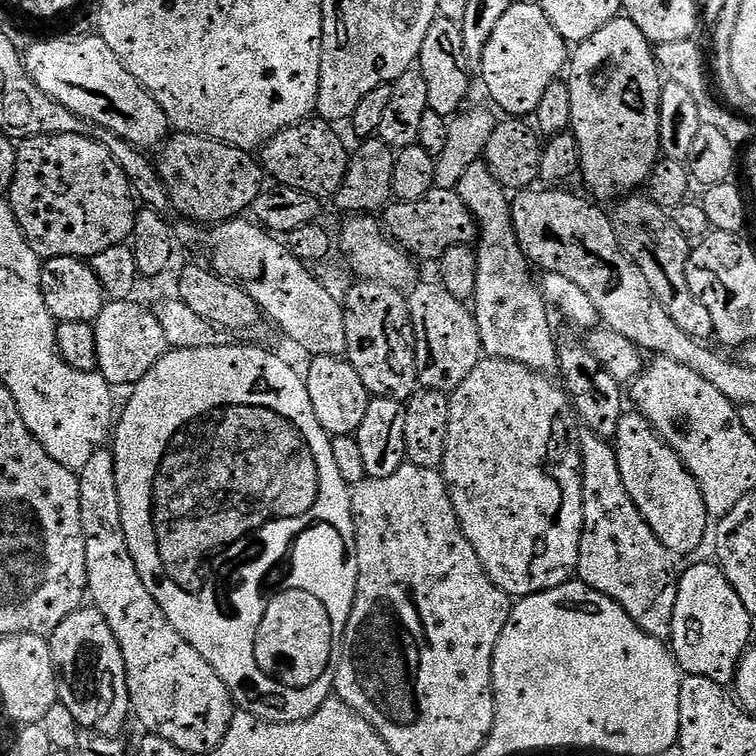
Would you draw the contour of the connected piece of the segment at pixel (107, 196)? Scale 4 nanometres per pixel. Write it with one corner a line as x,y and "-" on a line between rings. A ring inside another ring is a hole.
75,132
61,136
33,136
30,144
33,144
32,152
17,151
16,173
7,199
34,254
45,261
63,256
91,258
102,254
102,250
110,250
110,246
125,243
135,233
138,204
132,201
134,188
122,166
118,166
108,153
107,146

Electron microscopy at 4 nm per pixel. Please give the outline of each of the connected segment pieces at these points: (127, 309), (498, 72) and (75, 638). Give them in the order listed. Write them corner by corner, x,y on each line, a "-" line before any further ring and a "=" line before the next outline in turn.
131,299
105,303
100,316
94,321
97,344
96,367
100,375
105,376
113,386
119,384
135,386
170,348
166,342
166,334
162,334
162,326
158,326
155,311
149,310
143,303
132,303
=
514,2
486,42
478,72
484,75
489,98
505,112
505,117
528,118
538,110
546,88
561,79
569,57
569,45
558,34
539,3
=
81,606
72,611
52,631
50,643
54,664
60,667
60,672
58,671
59,703
65,704
70,710
70,714
74,714
74,718
81,729
119,737
128,716
130,720
132,699
128,693
128,675
124,665
124,655
120,649
120,640
114,636
106,618
103,617
99,609
93,606

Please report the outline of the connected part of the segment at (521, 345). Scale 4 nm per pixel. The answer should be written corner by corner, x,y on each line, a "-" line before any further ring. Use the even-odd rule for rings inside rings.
484,162
467,166
458,191
462,202
466,202
476,218
481,243
480,248
475,249
477,286
474,315
484,352
497,360
518,362
535,372
544,372
544,364
552,366
557,363
558,340
556,336
552,337
552,324
548,321
550,309
544,303
534,276
532,280
530,261
516,240
509,193
495,180

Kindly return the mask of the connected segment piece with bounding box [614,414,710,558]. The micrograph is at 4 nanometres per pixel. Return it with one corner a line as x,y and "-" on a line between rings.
624,414
620,419
614,437
614,447
618,466
622,474
622,482
630,494
630,498
638,506
638,510
648,519
648,524
654,530
657,538
668,547
677,557
683,558
687,552
692,552
704,540
704,535
709,535
710,517
707,512
706,502
700,492
698,482
688,473
686,465
680,461
680,456
665,442
660,433
648,423
642,414

